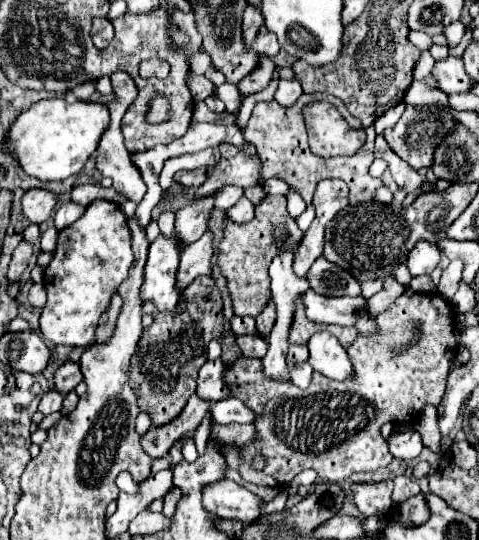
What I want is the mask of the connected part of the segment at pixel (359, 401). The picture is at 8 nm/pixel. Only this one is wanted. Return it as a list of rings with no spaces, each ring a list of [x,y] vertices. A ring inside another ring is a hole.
[[[404,286],[404,292],[382,312],[376,316],[376,324],[380,334],[374,338],[356,338],[350,346],[348,354],[354,364],[356,376],[352,380],[334,382],[324,378],[320,372],[314,372],[312,382],[306,390],[296,388],[294,384],[276,384],[276,380],[264,380],[260,376],[260,360],[258,358],[244,358],[240,356],[232,368],[228,368],[228,384],[232,386],[232,396],[242,400],[248,408],[256,412],[256,428],[260,440],[248,444],[242,454],[244,462],[240,466],[240,474],[246,482],[262,484],[262,486],[286,486],[298,472],[312,468],[318,472],[322,480],[328,482],[342,482],[354,472],[362,470],[376,470],[386,466],[390,460],[384,456],[362,456],[362,448],[366,450],[380,450],[380,426],[386,422],[392,424],[414,424],[416,418],[424,412],[428,404],[440,406],[442,394],[446,390],[448,370],[454,360],[456,342],[456,322],[452,304],[442,298],[440,294],[408,294],[410,286]],[[254,456],[266,458],[266,468],[256,470],[252,468]]]

